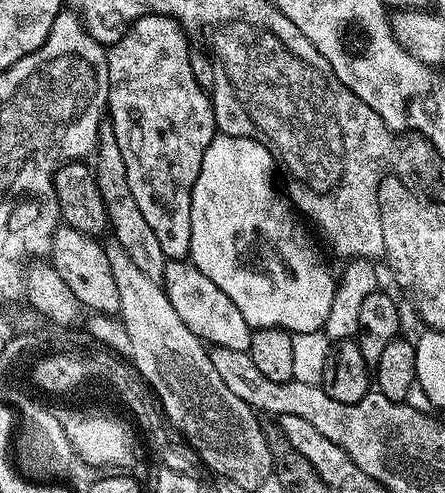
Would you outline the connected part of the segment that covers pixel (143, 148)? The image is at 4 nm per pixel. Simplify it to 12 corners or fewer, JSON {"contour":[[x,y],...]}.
{"contour":[[171,16],[109,45],[108,119],[160,250],[189,257],[214,101]]}

